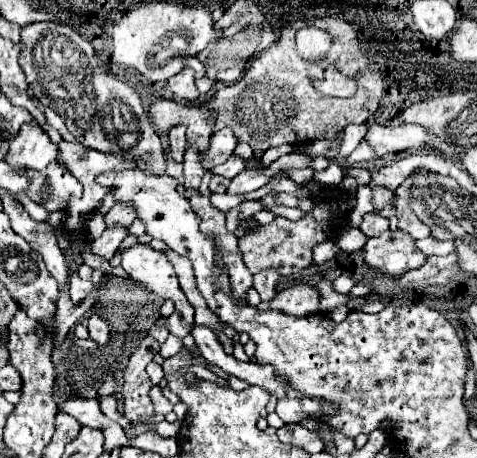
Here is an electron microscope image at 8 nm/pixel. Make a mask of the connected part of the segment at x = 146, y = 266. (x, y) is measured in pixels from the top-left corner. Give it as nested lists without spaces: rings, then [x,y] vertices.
[[[135,243],[133,247],[119,251],[119,257],[121,257],[121,267],[129,273],[131,279],[151,287],[163,299],[173,299],[175,309],[183,315],[185,323],[193,327],[193,307],[187,303],[179,287],[177,275],[173,271],[173,265],[165,257],[165,253],[155,251],[147,243],[145,245]]]

